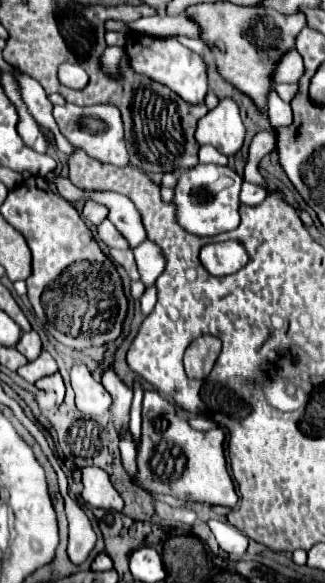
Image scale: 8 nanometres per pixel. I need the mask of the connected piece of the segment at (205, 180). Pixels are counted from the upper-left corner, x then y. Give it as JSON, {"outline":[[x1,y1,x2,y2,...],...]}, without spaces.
{"outline":[[196,164,190,170,184,170,174,188,174,202,178,206,178,224,190,234,198,236,216,236,220,232,230,232,238,226,238,194,242,178,230,166,214,164]]}

